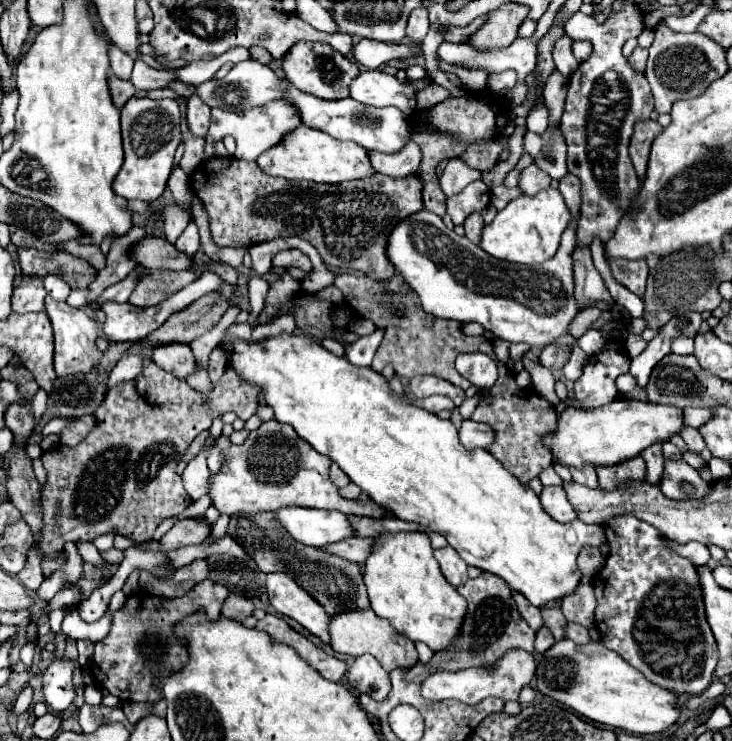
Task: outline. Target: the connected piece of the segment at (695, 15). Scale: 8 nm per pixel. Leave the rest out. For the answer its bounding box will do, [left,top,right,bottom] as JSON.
[664,3,714,33]

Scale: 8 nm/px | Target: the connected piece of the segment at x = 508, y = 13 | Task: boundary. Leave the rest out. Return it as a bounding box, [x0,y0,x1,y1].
[472,3,528,49]

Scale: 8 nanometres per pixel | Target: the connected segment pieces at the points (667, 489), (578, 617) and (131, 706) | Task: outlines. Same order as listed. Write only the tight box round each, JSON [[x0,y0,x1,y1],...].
[[660,459,710,501],[562,579,597,627],[124,699,166,725]]

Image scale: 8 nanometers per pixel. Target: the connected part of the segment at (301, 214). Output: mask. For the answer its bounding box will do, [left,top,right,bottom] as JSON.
[190,159,424,279]

